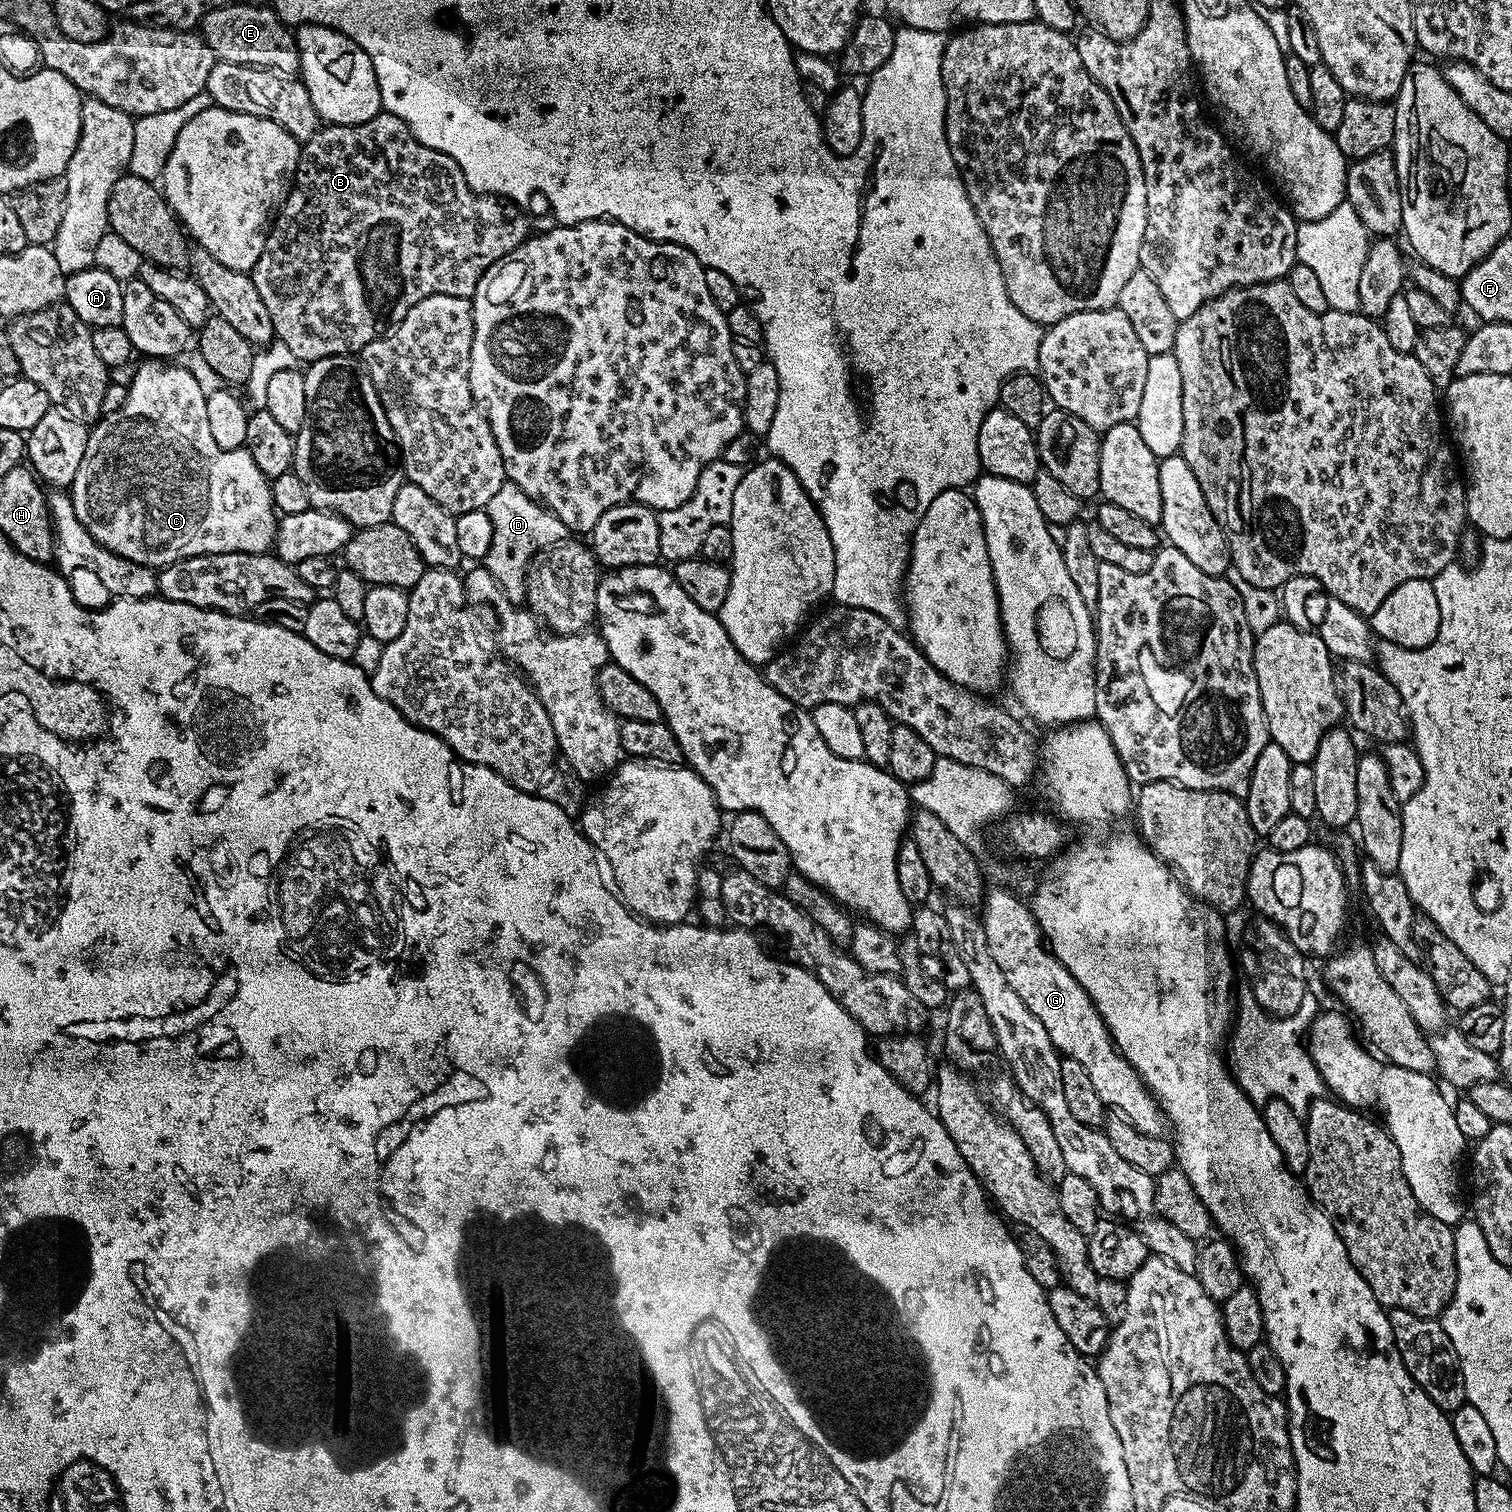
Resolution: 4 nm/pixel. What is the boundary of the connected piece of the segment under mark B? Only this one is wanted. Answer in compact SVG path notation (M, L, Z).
M382 110L365 124L328 124L321 127L314 138L303 141L292 189L275 217L266 246L250 275L254 286L258 286L258 294L266 305L266 311L270 314L270 322L276 331L275 339L289 347L297 361L311 362L331 356L351 356L363 353L365 346L384 335L393 322L406 318L408 311L422 302L422 298L430 298L433 294L471 298L486 270L528 239L528 223L529 217L522 211L519 203L476 192L466 182L454 158L438 150L430 150L430 146L422 146L422 142L418 142L414 134L410 134L410 126L406 126L402 118Z

